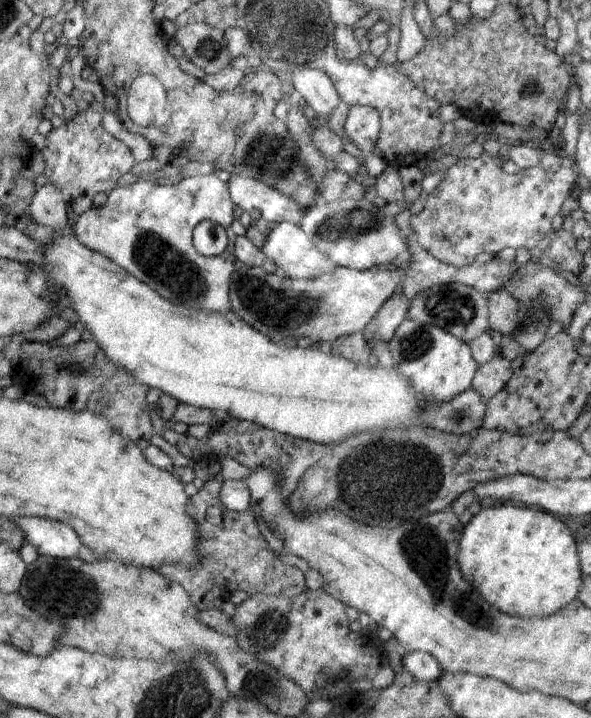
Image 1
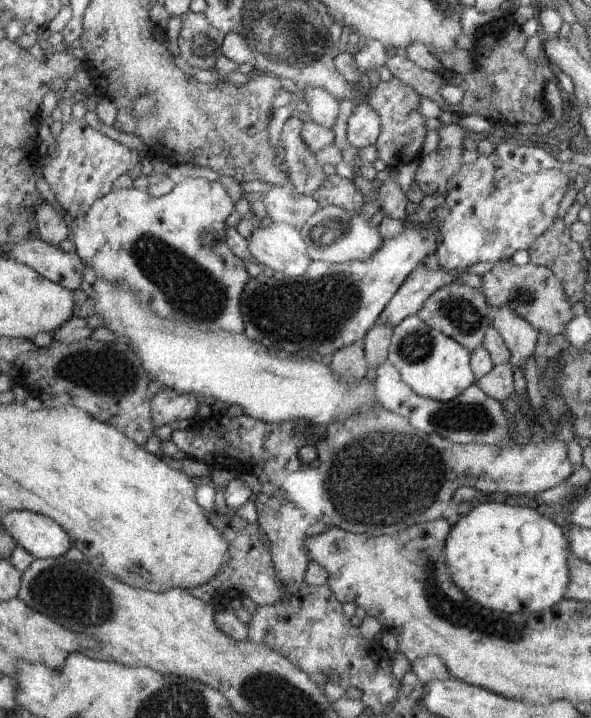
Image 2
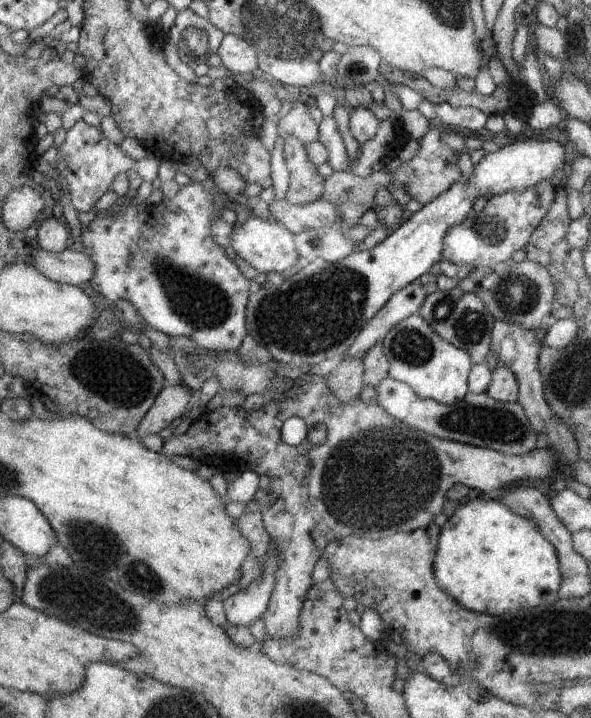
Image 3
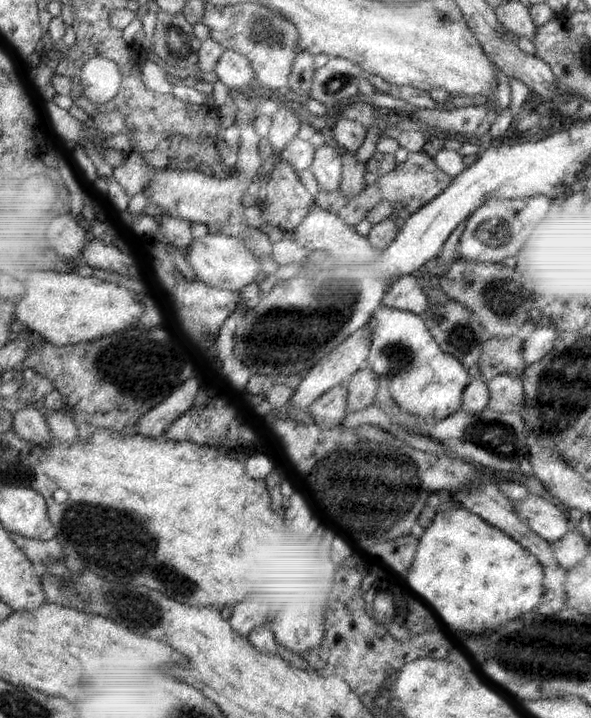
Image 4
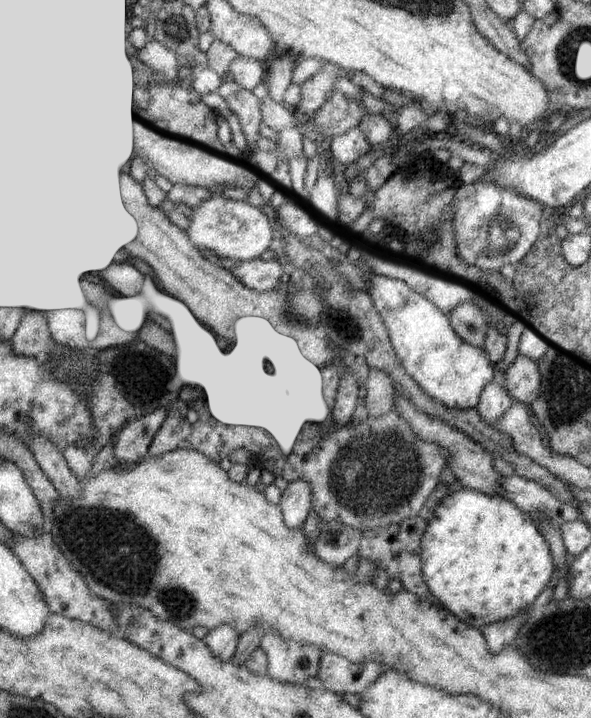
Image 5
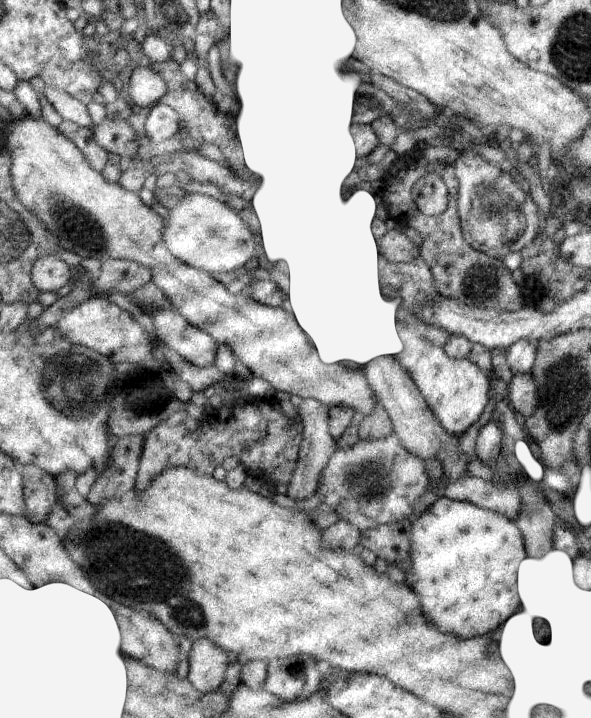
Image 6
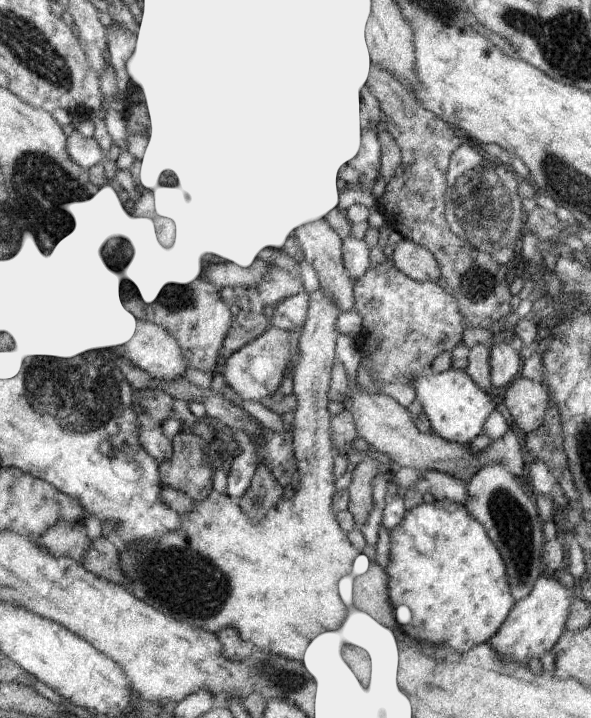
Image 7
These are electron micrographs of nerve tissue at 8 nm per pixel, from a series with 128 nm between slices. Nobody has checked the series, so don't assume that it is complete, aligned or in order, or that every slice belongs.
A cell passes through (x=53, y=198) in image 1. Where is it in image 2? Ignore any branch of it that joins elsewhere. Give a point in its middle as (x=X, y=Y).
(x=52, y=228)

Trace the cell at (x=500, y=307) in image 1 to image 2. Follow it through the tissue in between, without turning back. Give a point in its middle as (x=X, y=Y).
(x=521, y=338)

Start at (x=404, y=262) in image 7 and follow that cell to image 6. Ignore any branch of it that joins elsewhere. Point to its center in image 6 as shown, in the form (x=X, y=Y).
(x=396, y=246)

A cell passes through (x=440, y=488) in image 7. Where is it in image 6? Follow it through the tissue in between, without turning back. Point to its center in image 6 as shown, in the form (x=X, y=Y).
(x=482, y=493)

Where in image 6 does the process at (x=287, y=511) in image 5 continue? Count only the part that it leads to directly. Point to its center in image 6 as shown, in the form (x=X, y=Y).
(x=318, y=446)

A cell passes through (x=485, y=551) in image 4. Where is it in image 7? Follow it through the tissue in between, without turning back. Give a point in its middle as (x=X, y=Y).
(x=451, y=588)

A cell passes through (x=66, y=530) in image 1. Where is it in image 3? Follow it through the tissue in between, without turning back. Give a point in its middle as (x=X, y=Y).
(x=17, y=519)

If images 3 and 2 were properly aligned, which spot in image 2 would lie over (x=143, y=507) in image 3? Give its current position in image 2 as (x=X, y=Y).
(x=143, y=507)

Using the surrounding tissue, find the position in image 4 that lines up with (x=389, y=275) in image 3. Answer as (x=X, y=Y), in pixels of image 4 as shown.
(x=384, y=279)

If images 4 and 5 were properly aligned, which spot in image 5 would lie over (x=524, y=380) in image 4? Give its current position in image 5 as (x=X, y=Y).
(x=537, y=364)

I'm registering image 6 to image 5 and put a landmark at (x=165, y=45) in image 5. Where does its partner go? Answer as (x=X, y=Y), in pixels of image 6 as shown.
(x=170, y=36)

